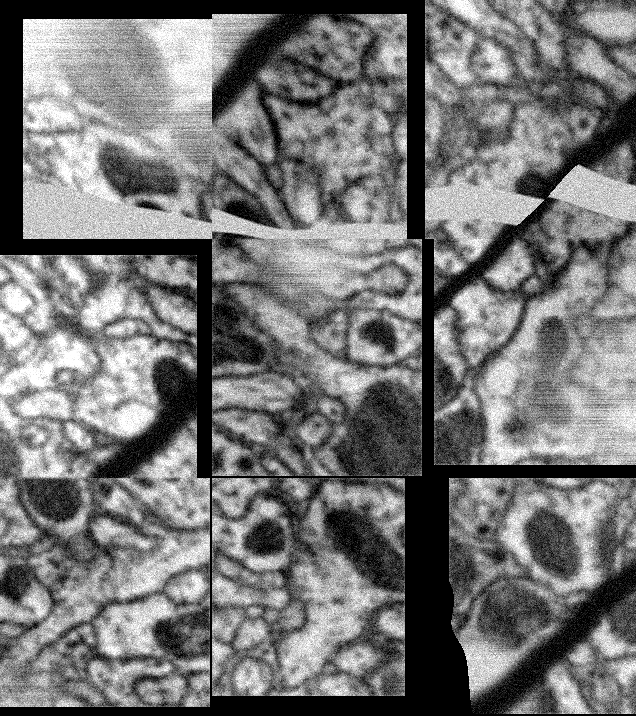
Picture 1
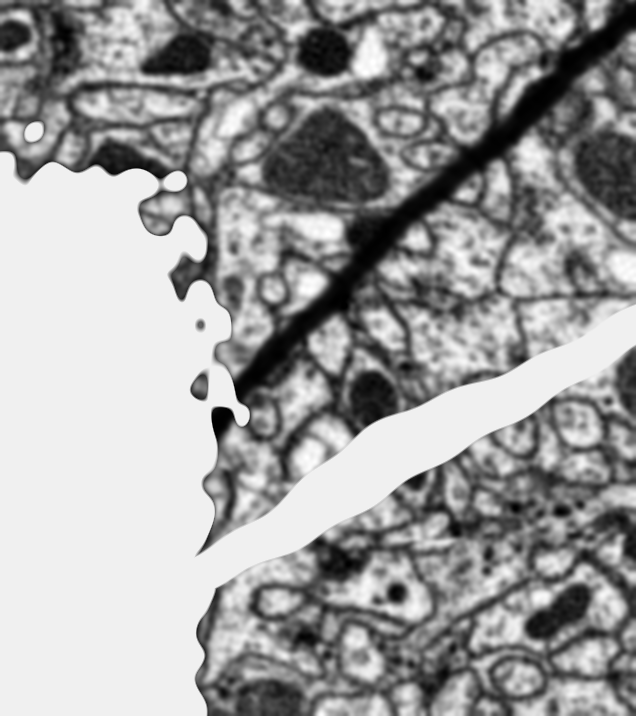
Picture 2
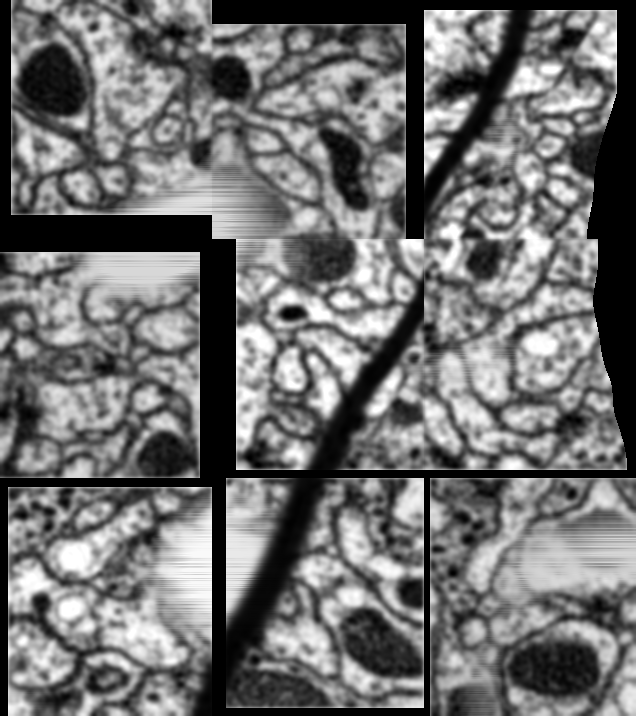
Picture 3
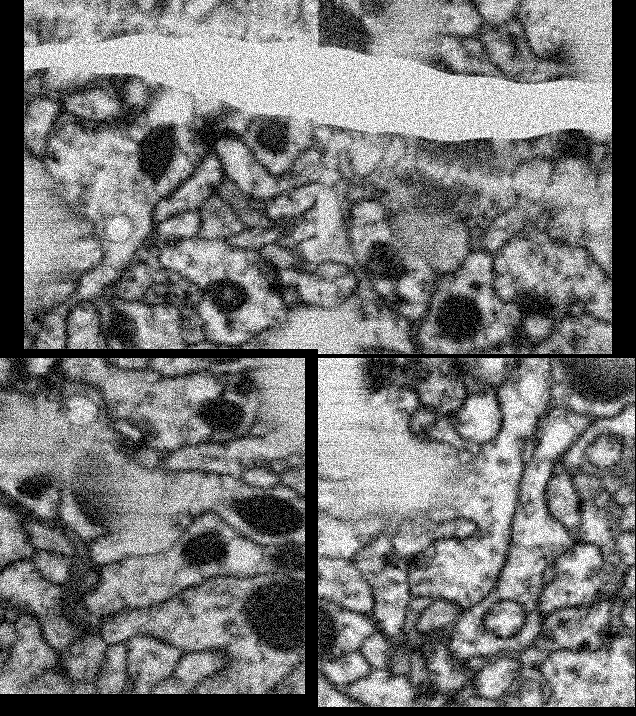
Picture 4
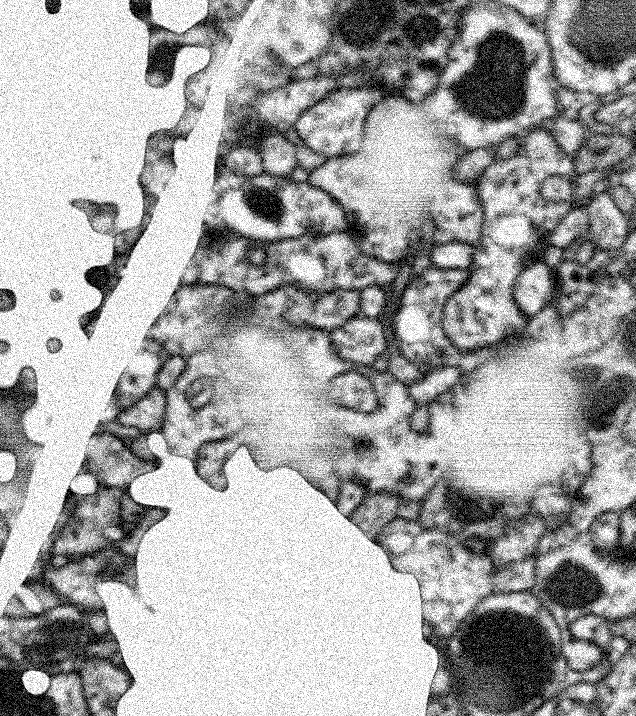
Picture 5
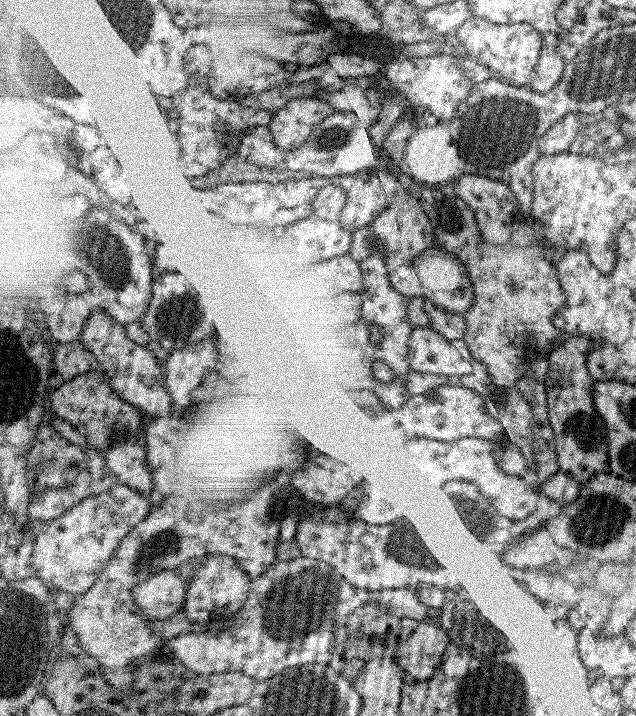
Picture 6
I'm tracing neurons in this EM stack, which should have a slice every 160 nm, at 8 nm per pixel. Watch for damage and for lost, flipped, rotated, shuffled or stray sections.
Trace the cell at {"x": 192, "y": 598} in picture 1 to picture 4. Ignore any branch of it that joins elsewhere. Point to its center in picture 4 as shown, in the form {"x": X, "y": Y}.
{"x": 83, "y": 254}

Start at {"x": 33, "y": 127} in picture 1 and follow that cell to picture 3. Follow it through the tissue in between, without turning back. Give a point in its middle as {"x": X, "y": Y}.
{"x": 487, "y": 358}

